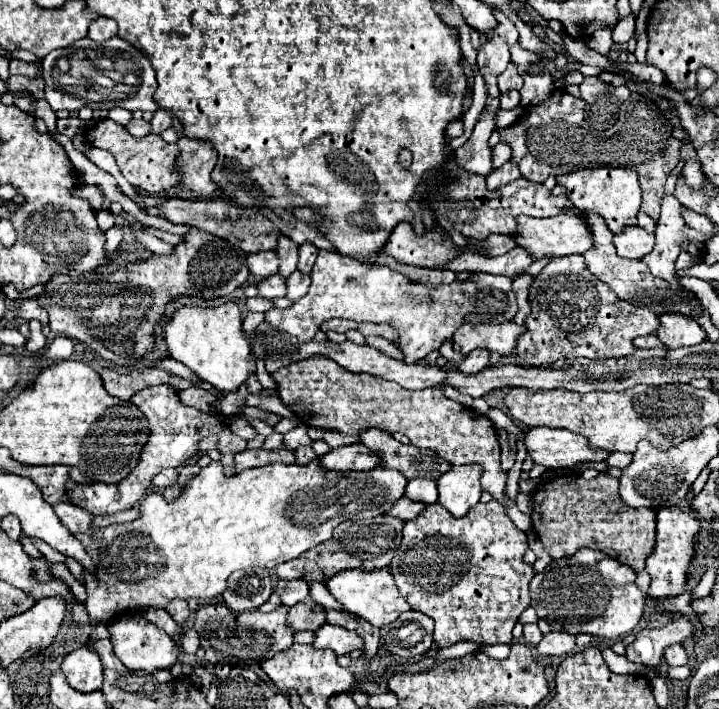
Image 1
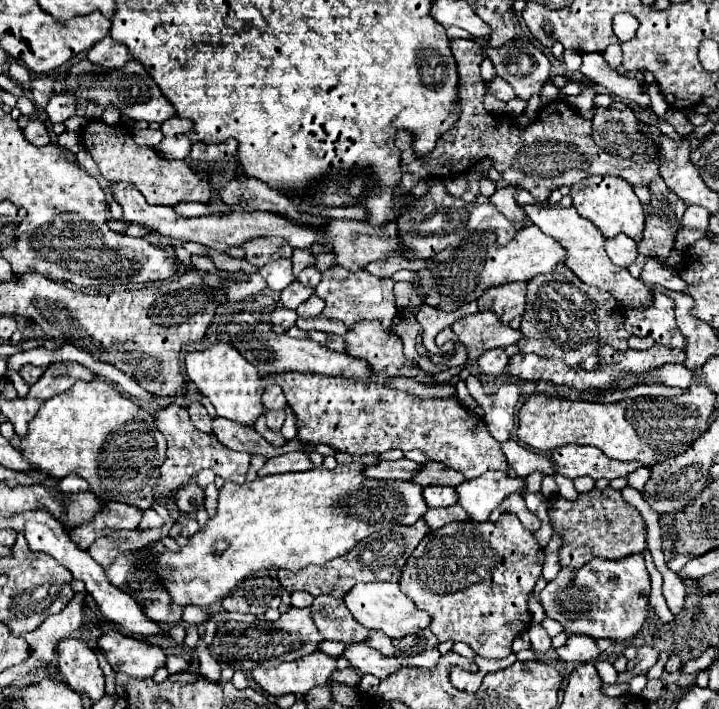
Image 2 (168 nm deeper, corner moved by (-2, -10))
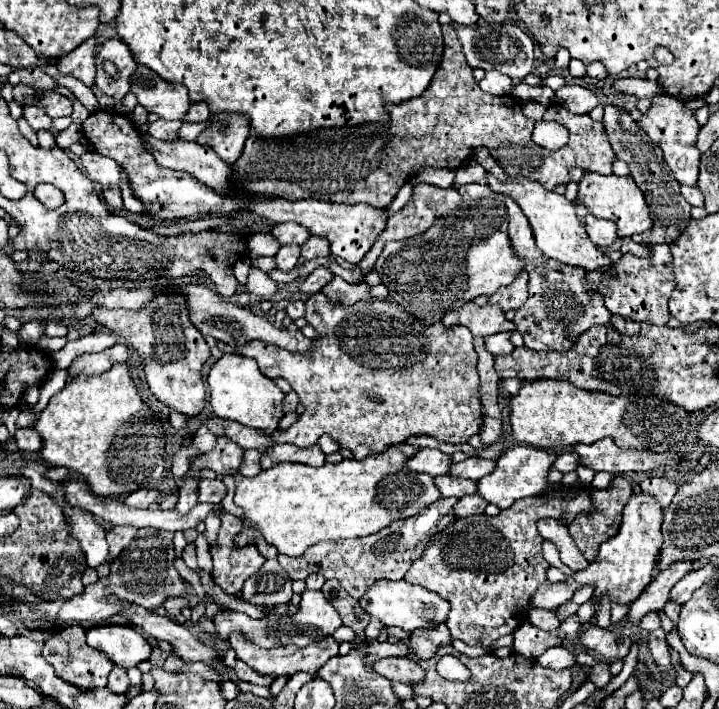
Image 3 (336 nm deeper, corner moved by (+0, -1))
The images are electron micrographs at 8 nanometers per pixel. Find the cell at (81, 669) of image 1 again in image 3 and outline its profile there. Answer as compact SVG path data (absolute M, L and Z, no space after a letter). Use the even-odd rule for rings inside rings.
M68 624L62 630L58 630L56 634L52 634L46 642L44 642L44 650L42 650L44 658L48 664L54 666L56 674L80 688L80 690L92 690L92 688L104 688L108 682L108 674L114 668L114 664L108 660L108 656L104 656L100 650L94 650L86 644L86 630L80 624Z

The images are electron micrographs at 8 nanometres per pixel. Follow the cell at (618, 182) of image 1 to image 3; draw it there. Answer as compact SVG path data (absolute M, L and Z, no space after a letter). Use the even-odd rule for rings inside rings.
M586 172L578 186L580 186L578 198L584 202L584 206L596 218L606 218L606 220L616 222L620 238L632 236L632 234L638 234L638 232L646 232L646 230L652 228L648 204L644 202L644 194L636 186L632 176L614 176L614 174L600 176L600 174L594 174L594 172Z

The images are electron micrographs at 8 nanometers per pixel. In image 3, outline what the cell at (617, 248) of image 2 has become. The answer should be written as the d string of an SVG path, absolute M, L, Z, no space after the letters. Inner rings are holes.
M578 198L574 200L574 204L576 204L576 216L584 220L590 240L596 246L610 246L616 240L616 224L610 220L598 220L596 216L592 216L590 210L584 210L584 204Z

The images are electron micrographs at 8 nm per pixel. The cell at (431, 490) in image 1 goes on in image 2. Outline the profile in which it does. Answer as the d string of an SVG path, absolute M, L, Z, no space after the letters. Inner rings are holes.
M424 487L424 501L432 507L450 507L458 501L454 487Z

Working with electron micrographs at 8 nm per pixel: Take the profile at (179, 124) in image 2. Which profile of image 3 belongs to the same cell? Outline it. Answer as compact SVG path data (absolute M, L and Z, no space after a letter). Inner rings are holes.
M198 102L198 104L192 104L190 106L190 112L186 114L184 122L202 122L210 116L210 110L208 110L208 104L204 102Z

